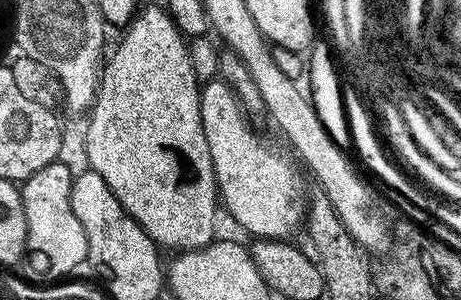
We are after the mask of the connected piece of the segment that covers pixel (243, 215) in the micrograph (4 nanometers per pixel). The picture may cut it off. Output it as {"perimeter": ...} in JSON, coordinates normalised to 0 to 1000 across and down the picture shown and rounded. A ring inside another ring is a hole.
{"perimeter":[[[462,260],[436,287],[434,387],[484,700],[488,690],[505,737],[555,797],[623,800],[649,757],[653,767],[664,730],[664,677],[644,547],[633,547],[547,427],[540,377],[479,260]]]}

